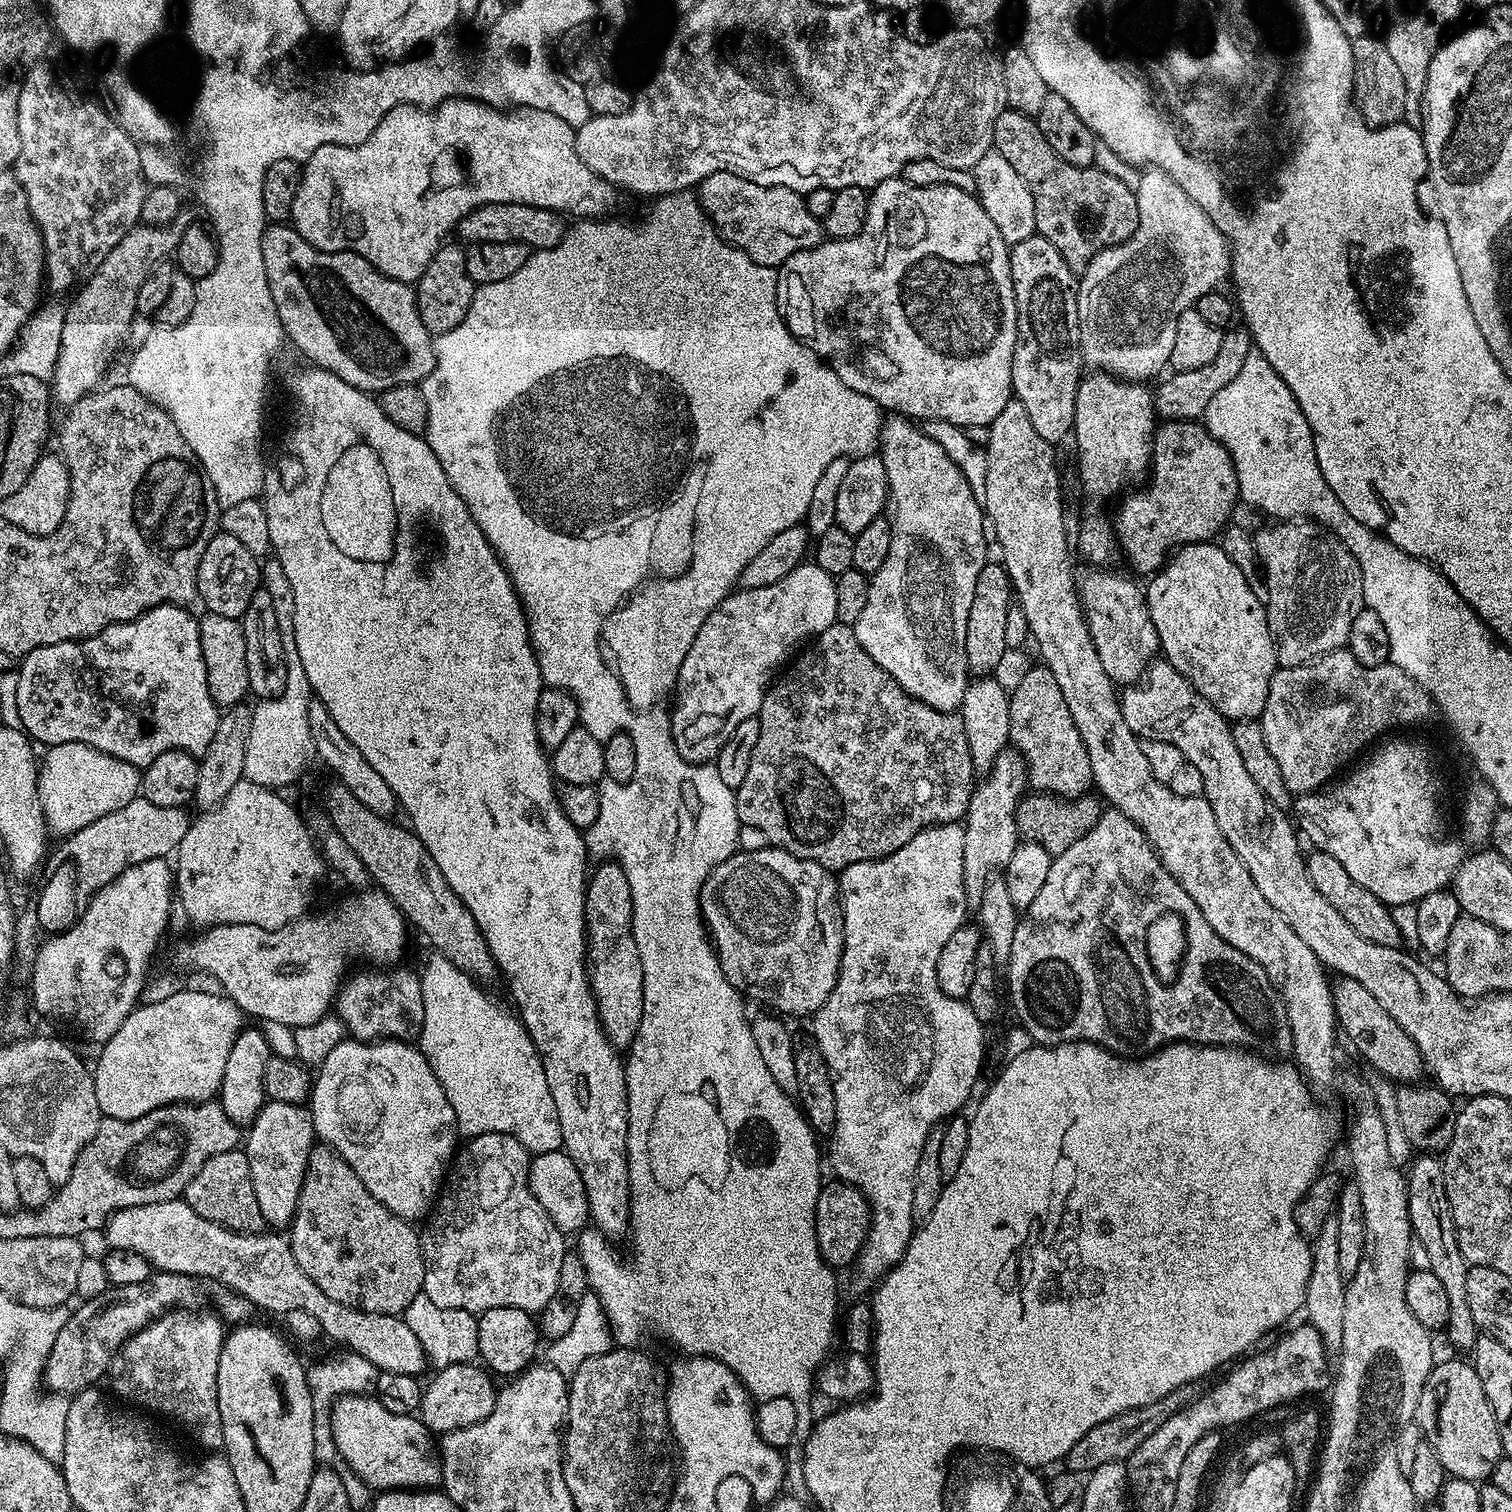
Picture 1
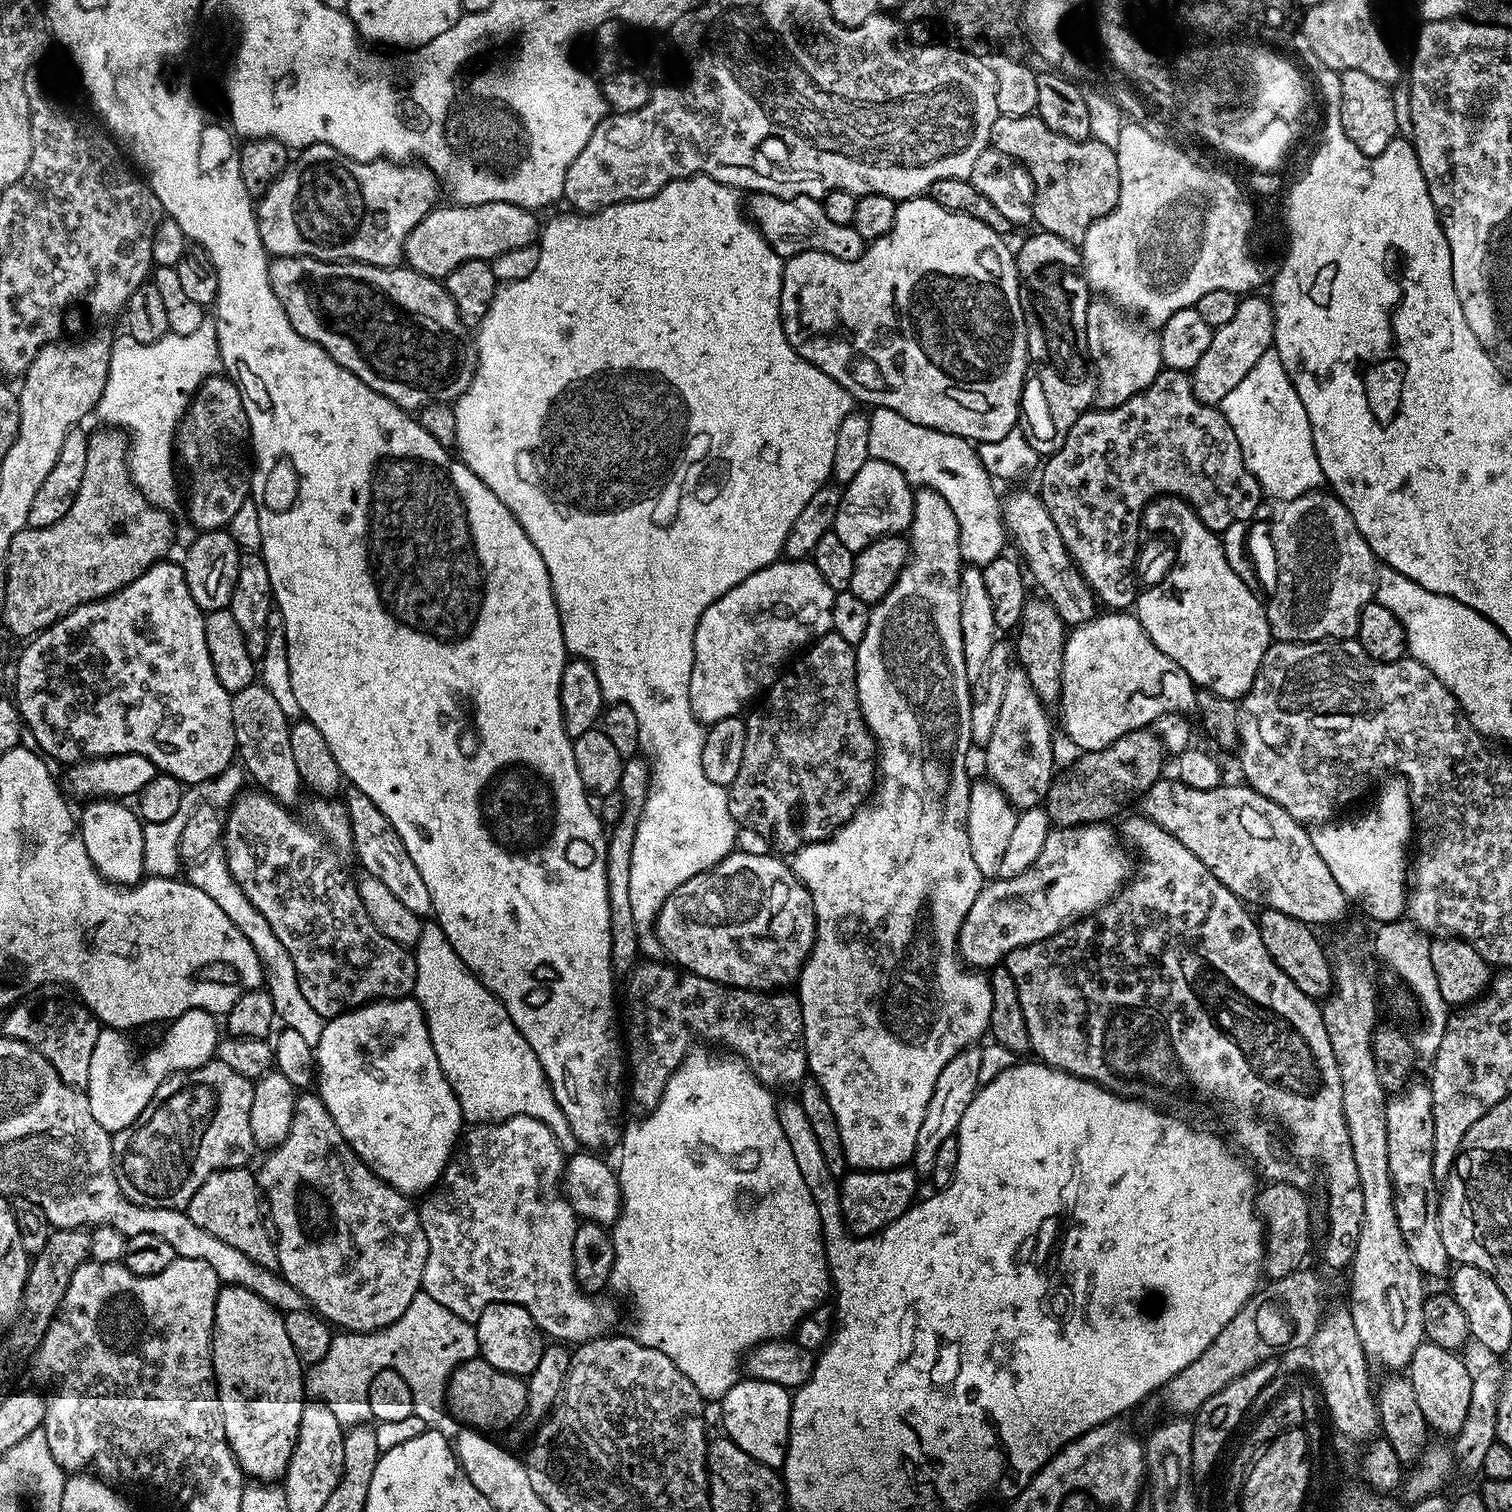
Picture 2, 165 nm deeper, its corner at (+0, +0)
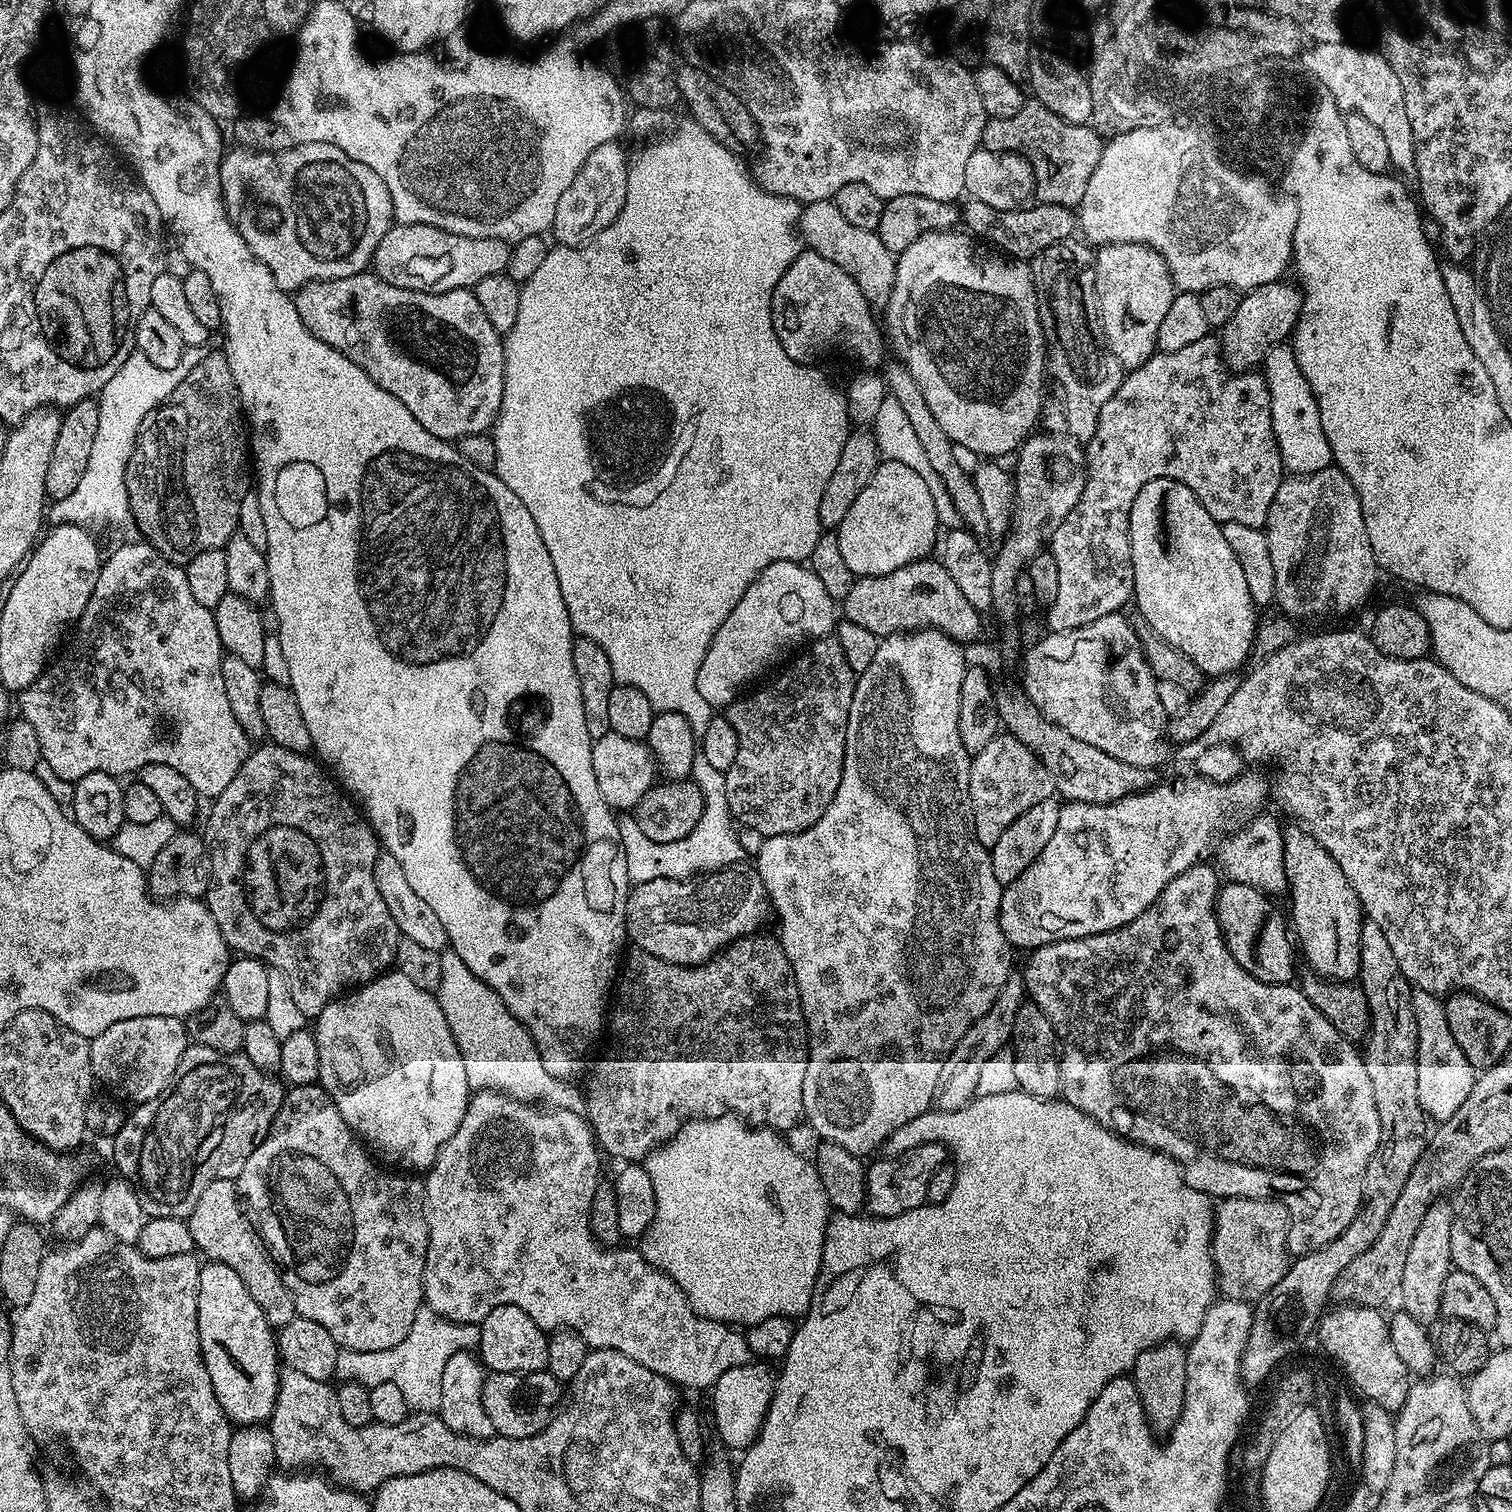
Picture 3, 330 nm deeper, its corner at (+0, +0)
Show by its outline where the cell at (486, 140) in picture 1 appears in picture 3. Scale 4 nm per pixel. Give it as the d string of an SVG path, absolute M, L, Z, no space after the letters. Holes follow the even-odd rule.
M326 142L296 144L281 152L251 152L250 149L239 146L233 149L233 152L232 149L225 151L224 161L220 164L220 193L224 199L224 209L228 211L230 222L236 227L238 234L242 234L246 246L250 246L256 259L268 267L270 274L274 274L274 282L278 282L278 286L284 292L295 294L315 280L350 278L354 274L365 271L371 265L374 250L378 242L382 242L382 234L386 234L386 230L392 227L394 217L390 190L386 190L386 182L382 182L382 178L374 174L370 166L362 166L362 162L354 162L354 158L350 158L338 146L330 146Z

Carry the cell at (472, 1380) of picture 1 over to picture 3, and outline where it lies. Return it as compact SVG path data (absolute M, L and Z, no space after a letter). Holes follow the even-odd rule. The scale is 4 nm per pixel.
M545 1370L542 1372L493 1372L482 1386L482 1406L494 1422L496 1435L506 1438L530 1438L538 1434L556 1415L562 1404L561 1381Z

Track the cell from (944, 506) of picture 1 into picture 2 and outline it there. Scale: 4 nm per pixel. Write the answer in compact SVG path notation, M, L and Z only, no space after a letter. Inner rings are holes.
M921 487L914 495L914 514L912 515L912 527L910 529L910 555L906 566L898 574L894 586L876 604L870 608L870 622L866 626L866 634L862 634L862 642L855 645L856 649L856 700L860 703L860 713L864 716L864 725L872 731L872 737L876 740L878 749L878 783L863 808L859 808L847 822L839 828L833 836L828 837L822 842L808 844L805 848L799 848L791 853L790 867L792 872L806 886L806 890L812 896L814 902L814 914L816 915L816 941L812 947L812 953L808 955L808 960L804 968L800 971L798 981L798 995L802 1006L802 1026L804 1027L804 1049L808 1059L808 1070L811 1079L822 1086L822 1094L826 1094L830 1102L830 1110L834 1110L834 1118L838 1118L838 1134L842 1134L842 1150L844 1157L848 1160L848 1168L862 1172L877 1172L887 1168L902 1168L911 1161L914 1154L914 1145L918 1139L918 1129L922 1127L922 1118L926 1118L926 1106L930 1102L930 1094L934 1094L934 1086L938 1082L938 1074L942 1074L942 1069L946 1067L946 1062L950 1062L958 1055L963 1048L971 1048L977 1043L976 1039L980 1035L988 1032L990 1022L990 1010L994 1002L992 987L988 981L988 976L983 971L973 970L967 967L960 959L960 947L958 946L959 934L966 914L970 914L970 906L974 906L974 898L978 898L981 888L986 883L986 877L978 870L978 862L970 855L970 834L966 830L966 814L970 806L970 790L973 781L968 780L968 751L974 748L970 738L970 706L972 705L972 687L966 666L966 654L962 654L962 598L960 597L960 570L962 561L960 559L960 527L958 518L954 516L954 510L950 510L950 505L943 496L935 490Z

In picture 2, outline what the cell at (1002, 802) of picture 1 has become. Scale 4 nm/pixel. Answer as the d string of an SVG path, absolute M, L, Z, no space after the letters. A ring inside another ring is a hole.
M1013 666L1006 677L1006 691L1003 693L998 722L994 725L994 734L990 734L990 742L983 752L984 764L988 767L987 779L998 785L1018 810L1041 807L1048 799L1054 779L1052 767L1056 764L1048 712L1038 694L1034 694L1034 686L1030 686L1030 678L1023 668Z

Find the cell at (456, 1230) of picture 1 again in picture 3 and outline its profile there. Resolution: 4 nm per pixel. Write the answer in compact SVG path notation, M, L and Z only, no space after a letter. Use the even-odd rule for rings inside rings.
M476 1090L471 1093L466 1114L462 1114L462 1126L454 1130L454 1138L446 1142L446 1146L423 1177L424 1213L428 1223L428 1253L424 1267L424 1304L442 1318L452 1320L455 1324L474 1325L479 1325L480 1321L486 1318L486 1314L494 1310L494 1306L518 1306L518 1310L526 1310L526 1314L534 1318L539 1328L577 1332L588 1343L589 1349L618 1350L626 1354L626 1358L634 1358L634 1362L646 1366L646 1370L654 1370L654 1374L666 1378L681 1389L711 1390L722 1374L726 1374L726 1370L734 1370L734 1366L749 1363L747 1335L739 1327L698 1315L690 1306L688 1295L666 1273L656 1271L656 1267L645 1258L644 1253L635 1247L632 1249L624 1248L625 1246L597 1244L592 1237L590 1226L590 1202L594 1202L594 1190L600 1185L602 1179L602 1173L600 1173L602 1152L587 1119L579 1111L577 1112L572 1108L549 1110L544 1106L528 1104L525 1100L510 1098L501 1092Z

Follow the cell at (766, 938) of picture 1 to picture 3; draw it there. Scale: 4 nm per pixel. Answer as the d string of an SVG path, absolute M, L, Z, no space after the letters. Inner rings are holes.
M729 866L714 872L697 874L686 880L654 878L654 882L642 882L629 891L626 902L626 926L628 940L644 952L654 954L671 964L704 964L728 945L744 936L751 936L767 916L770 901L762 886L762 878L751 867Z

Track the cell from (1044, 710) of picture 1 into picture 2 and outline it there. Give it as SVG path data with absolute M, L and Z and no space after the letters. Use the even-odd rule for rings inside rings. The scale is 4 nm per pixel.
M1040 594L1025 599L1024 613L1015 633L1014 656L1019 667L1030 678L1030 686L1034 686L1034 694L1046 706L1052 706L1060 699L1060 683L1062 682L1062 654L1066 639L1066 625L1058 610Z

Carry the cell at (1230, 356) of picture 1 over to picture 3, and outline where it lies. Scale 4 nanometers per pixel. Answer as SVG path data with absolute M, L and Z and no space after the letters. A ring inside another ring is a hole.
M1281 278L1245 291L1234 318L1224 324L1219 337L1220 347L1224 350L1224 363L1233 372L1245 373L1263 365L1266 354L1291 337L1304 305L1304 293L1295 283L1287 284L1286 281Z

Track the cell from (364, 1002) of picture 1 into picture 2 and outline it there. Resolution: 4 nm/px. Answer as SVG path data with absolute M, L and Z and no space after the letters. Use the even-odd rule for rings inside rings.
M263 790L255 791L245 791L243 794L237 796L227 809L222 837L222 855L224 861L228 863L228 869L234 878L234 882L238 882L242 894L246 894L246 898L250 898L250 902L262 914L262 918L266 918L266 922L270 922L270 928L274 930L274 934L278 934L282 946L286 946L286 951L290 954L290 958L294 962L294 970L298 974L298 987L301 988L302 995L306 997L306 1002L310 1002L312 1009L327 1022L333 1020L336 1016L343 1015L344 1012L352 1011L353 1008L360 1008L364 1004L375 1004L377 1000L403 1000L411 997L416 990L415 955L409 949L403 948L398 942L390 942L390 938L386 938L386 934L382 934L378 930L378 926L374 926L374 922L370 922L370 918L366 914L366 906L362 906L362 898L356 889L356 880L354 876L348 873L348 868L344 865L344 860L340 857L339 850L336 849L347 849L352 842L350 818L348 817L348 808L346 805L336 798L313 799L312 820L324 831L323 836L318 829L311 828L308 824L303 824L292 813L293 809L291 807L280 804L273 796L269 796Z

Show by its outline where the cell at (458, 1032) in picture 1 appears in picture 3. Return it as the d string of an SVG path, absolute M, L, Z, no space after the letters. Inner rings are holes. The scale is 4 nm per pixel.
M445 950L440 953L440 961L442 978L434 995L440 1003L442 1014L446 1014L454 1042L458 1042L469 1089L501 1092L510 1098L549 1109L572 1108L573 1085L567 1080L558 1079L550 1074L550 1070L546 1070L546 1066L542 1066L542 1058L530 1034L518 1022L518 1018L506 1010L502 998L498 998L498 994L494 994L486 982L474 978L474 974L470 974L470 966L466 966L458 954Z

